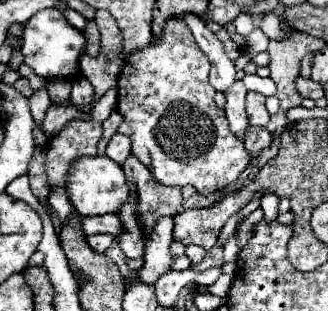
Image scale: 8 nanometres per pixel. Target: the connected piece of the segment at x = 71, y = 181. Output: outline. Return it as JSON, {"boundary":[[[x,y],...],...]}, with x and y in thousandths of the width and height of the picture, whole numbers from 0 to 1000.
{"boundary":[[[247,502],[241,514],[223,514],[204,553],[198,611],[210,650],[223,656],[241,695],[345,688],[351,675],[363,675],[375,650],[387,650],[387,617],[393,617],[369,534],[338,521],[326,502]]]}

